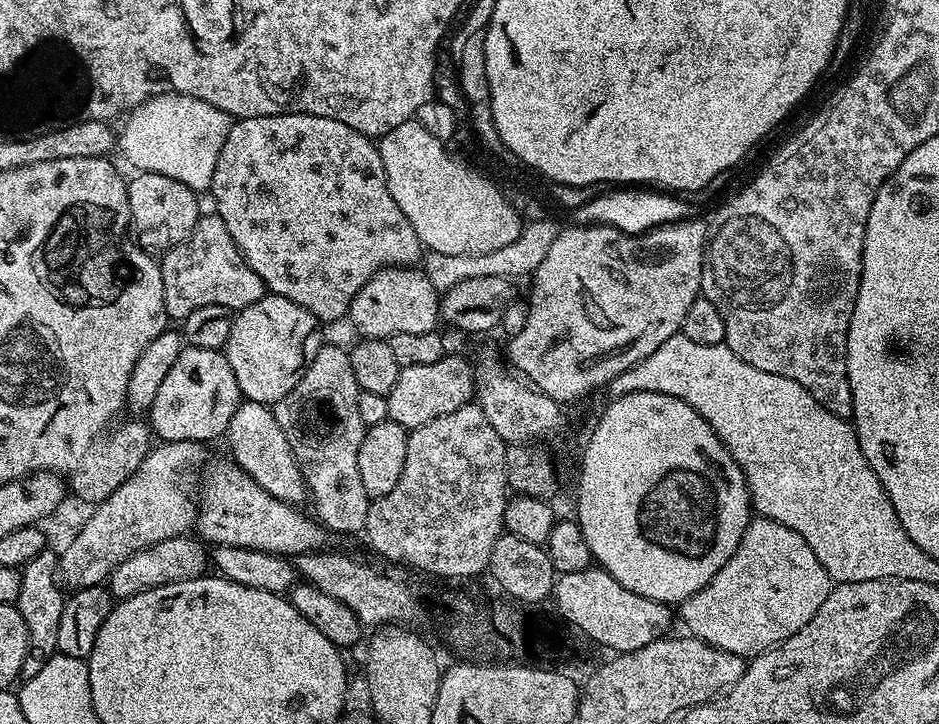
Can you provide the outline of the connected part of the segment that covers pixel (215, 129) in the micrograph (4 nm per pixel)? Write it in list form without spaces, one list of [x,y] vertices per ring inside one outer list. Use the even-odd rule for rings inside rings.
[[[164,90],[136,105],[123,120],[124,129],[118,132],[118,152],[133,164],[133,169],[166,174],[166,178],[190,186],[197,194],[211,189],[214,166],[218,154],[222,154],[222,142],[226,142],[226,134],[233,125],[218,106],[181,92]]]

